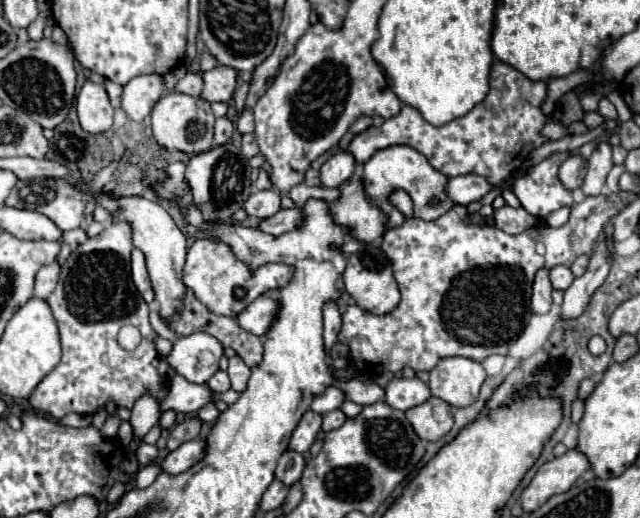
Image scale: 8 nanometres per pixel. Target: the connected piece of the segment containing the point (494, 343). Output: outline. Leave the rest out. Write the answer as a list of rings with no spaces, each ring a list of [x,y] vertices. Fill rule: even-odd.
[[[396,190],[390,200],[402,210],[406,222],[398,228],[388,230],[382,238],[380,248],[392,262],[394,278],[400,284],[402,292],[402,302],[400,306],[396,306],[396,310],[384,316],[370,314],[358,306],[346,306],[342,314],[342,330],[338,334],[338,342],[350,348],[348,356],[354,370],[362,374],[368,374],[368,370],[372,368],[398,372],[406,366],[414,372],[430,372],[440,362],[440,358],[448,356],[464,356],[474,362],[482,362],[492,354],[506,356],[510,344],[520,336],[532,316],[530,294],[534,274],[540,268],[554,268],[558,264],[572,266],[578,256],[592,252],[602,226],[622,210],[618,196],[610,196],[608,200],[606,196],[588,196],[580,204],[572,206],[570,220],[564,226],[552,228],[540,224],[512,236],[496,226],[472,224],[466,206],[460,204],[450,208],[450,212],[442,214],[438,220],[424,222],[414,216],[413,204],[406,192]]]

